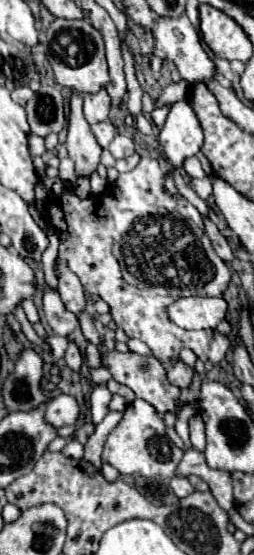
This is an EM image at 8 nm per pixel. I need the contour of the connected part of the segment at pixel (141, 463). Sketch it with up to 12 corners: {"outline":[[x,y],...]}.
{"outline":[[144,399],[108,433],[102,461],[170,479],[184,453]]}

